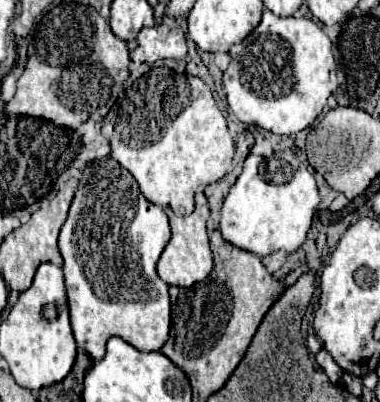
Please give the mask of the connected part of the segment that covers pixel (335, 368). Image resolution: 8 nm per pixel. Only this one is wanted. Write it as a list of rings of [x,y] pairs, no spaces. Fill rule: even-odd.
[[[320,348],[318,350],[318,354],[316,354],[316,362],[322,366],[322,370],[328,374],[328,378],[330,378],[330,382],[332,384],[340,384],[340,380],[342,380],[342,368],[334,362],[334,358],[328,354],[328,350],[326,348]]]

